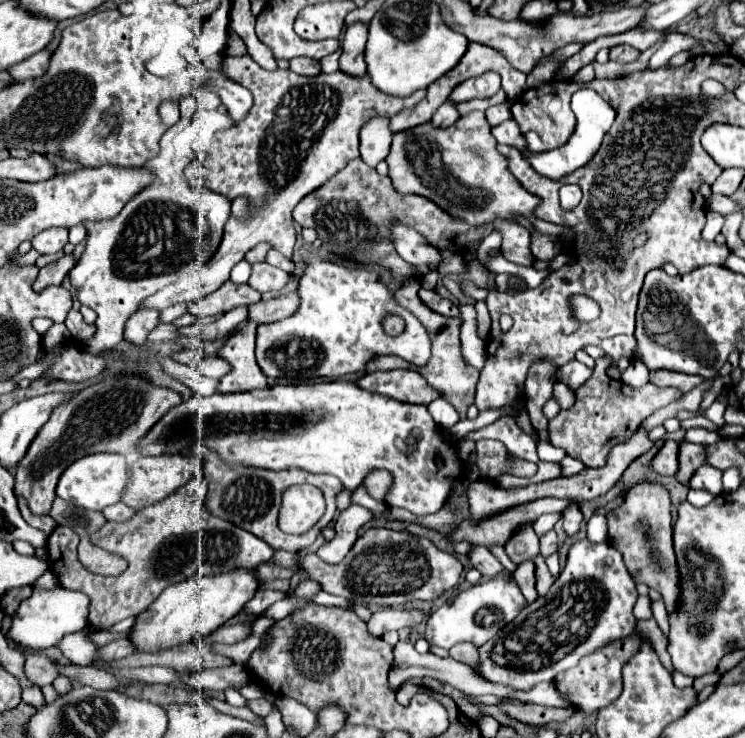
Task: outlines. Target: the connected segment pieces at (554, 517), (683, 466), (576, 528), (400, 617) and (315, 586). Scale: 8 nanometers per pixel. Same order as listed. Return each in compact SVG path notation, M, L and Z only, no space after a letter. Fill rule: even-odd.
M544 514L540 516L536 522L534 522L534 532L536 534L542 534L542 532L548 532L550 528L554 528L554 524L560 520L560 514Z
M680 442L680 470L676 474L676 480L684 486L690 484L690 476L694 476L694 472L704 464L704 448L700 444L688 444L688 442Z
M570 504L564 514L562 514L562 520L564 520L564 530L568 536L576 536L580 532L580 524L582 524L582 512L578 510L578 504Z
M386 608L386 610L380 610L380 612L374 612L370 616L370 620L366 622L368 626L368 632L372 636L378 636L382 638L384 632L390 632L390 630L400 630L404 626L412 626L412 624L418 624L420 620L414 620L412 614L408 612L400 612L396 608Z
M306 580L306 582L302 582L302 584L296 588L296 592L292 592L292 594L310 598L310 596L314 596L318 590L320 590L320 584L318 584L318 582L314 582L314 580Z

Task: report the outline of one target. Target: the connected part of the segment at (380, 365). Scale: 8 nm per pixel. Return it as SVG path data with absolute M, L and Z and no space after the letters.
M414 278L410 282L406 282L404 286L400 286L394 296L398 300L398 304L402 304L404 308L408 308L428 330L430 340L432 340L432 358L428 360L426 366L418 368L410 362L404 362L402 358L396 356L378 356L374 360L368 362L366 370L374 372L374 370L392 370L392 368L408 368L408 370L416 370L420 372L436 390L440 390L444 394L444 398L460 412L462 418L466 418L466 408L474 402L474 388L478 382L478 370L470 364L466 364L466 360L462 358L462 350L460 350L460 326L462 320L460 318L448 318L442 316L438 312L432 312L420 298L418 298L418 290L420 290L420 278Z

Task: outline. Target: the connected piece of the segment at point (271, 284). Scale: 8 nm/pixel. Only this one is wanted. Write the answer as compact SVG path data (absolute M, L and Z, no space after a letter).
M266 262L262 264L254 264L252 266L252 276L248 280L248 284L252 288L256 288L258 292L268 292L268 290L282 290L284 284L288 282L288 274L282 272L280 268L274 268Z

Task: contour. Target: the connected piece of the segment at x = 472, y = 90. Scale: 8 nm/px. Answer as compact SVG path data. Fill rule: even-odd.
M494 72L482 74L478 78L470 78L464 80L462 84L458 84L454 88L454 92L450 94L450 100L454 102L466 102L472 98L490 98L500 90L500 76Z

